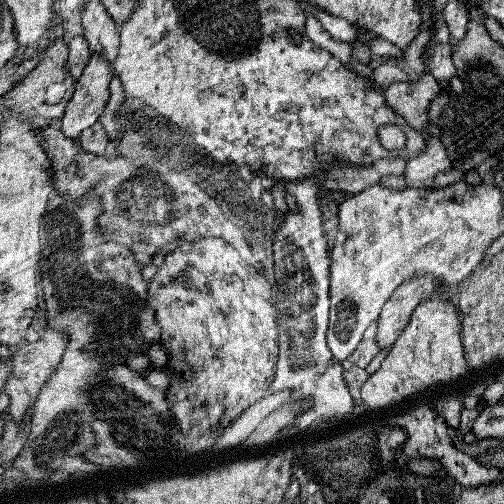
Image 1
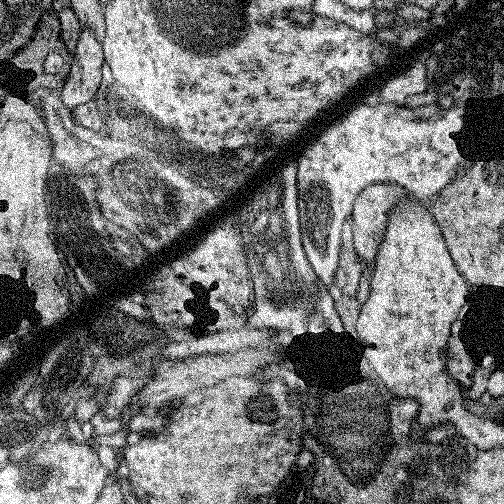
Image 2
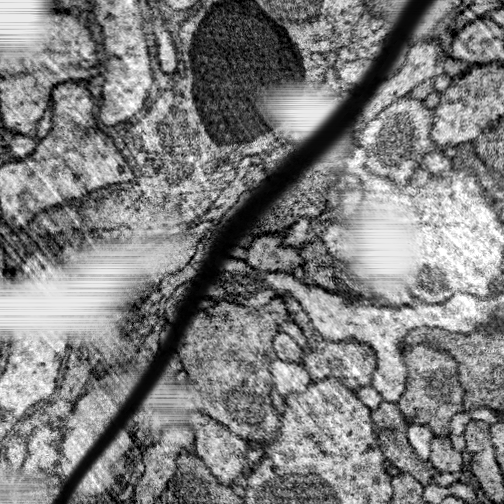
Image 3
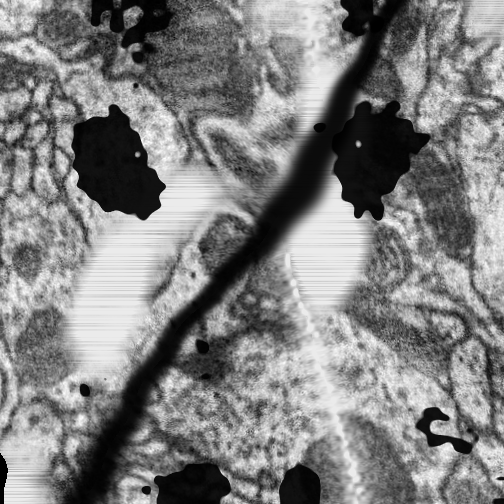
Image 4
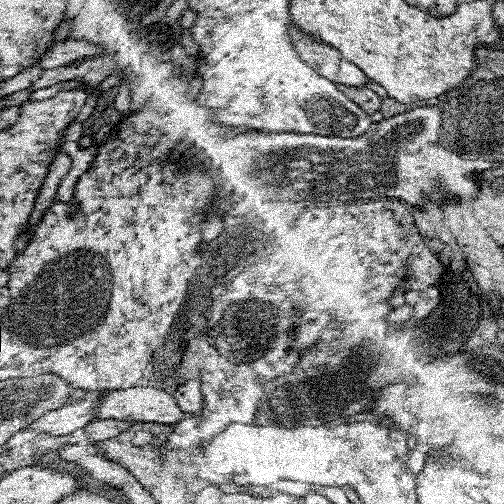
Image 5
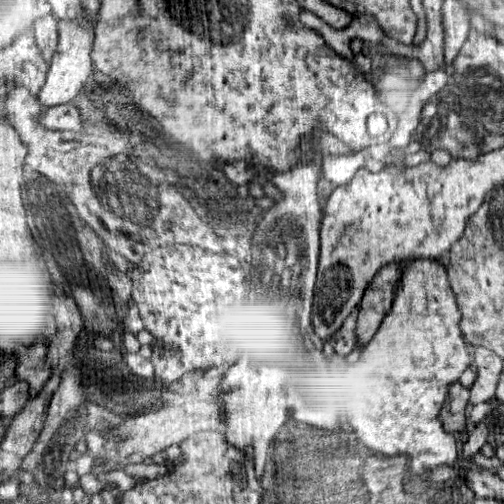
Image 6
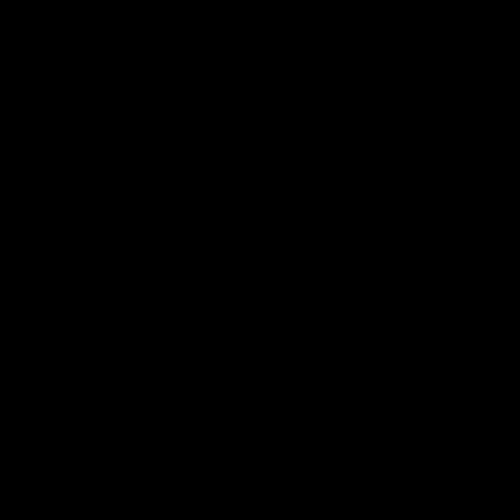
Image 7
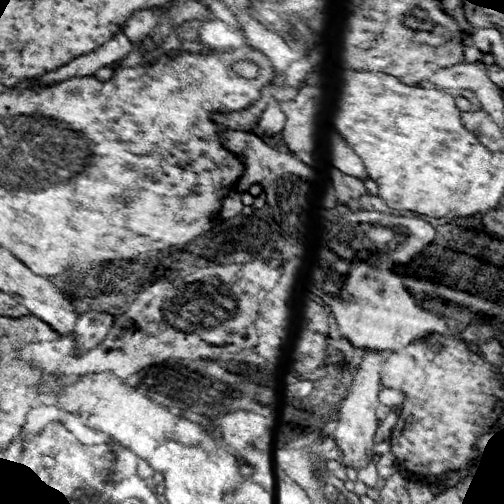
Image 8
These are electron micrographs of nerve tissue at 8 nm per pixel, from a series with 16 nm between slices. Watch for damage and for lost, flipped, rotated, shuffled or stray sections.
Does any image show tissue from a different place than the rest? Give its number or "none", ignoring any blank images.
3

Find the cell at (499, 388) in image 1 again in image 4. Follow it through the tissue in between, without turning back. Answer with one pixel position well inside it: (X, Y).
(14, 128)

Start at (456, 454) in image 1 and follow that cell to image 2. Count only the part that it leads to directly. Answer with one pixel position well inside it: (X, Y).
(404, 327)

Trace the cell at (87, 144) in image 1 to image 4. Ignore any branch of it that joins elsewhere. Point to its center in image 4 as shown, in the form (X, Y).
(447, 328)

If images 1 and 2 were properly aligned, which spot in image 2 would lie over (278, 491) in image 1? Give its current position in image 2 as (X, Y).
(289, 457)

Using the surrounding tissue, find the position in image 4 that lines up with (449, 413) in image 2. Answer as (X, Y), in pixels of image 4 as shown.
(69, 67)

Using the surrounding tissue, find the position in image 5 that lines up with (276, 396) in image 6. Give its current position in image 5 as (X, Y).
(422, 158)

